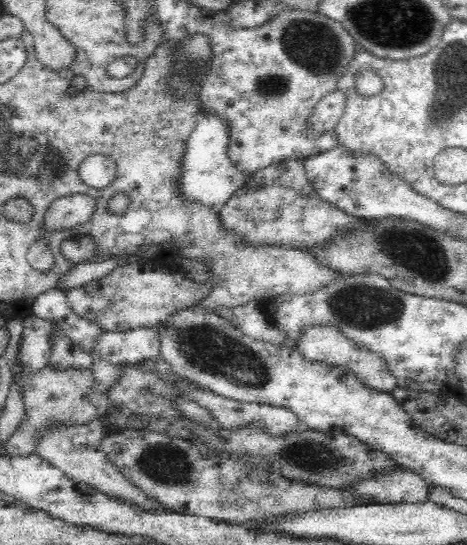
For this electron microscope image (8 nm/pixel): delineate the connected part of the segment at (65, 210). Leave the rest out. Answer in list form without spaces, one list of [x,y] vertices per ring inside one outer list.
[[[76,194],[53,201],[43,225],[47,229],[70,229],[90,223],[96,216],[97,201],[90,194]]]

